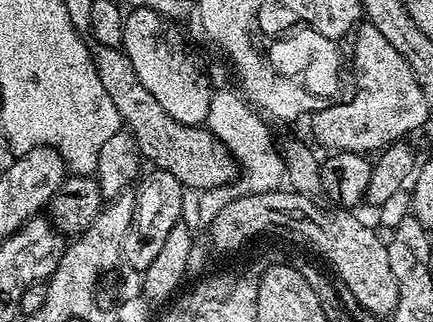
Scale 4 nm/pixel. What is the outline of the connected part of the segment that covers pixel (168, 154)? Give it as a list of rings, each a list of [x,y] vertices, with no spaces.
[[[93,43],[91,50],[92,61],[98,70],[98,78],[102,78],[102,86],[106,86],[106,94],[110,94],[110,102],[114,102],[123,127],[132,133],[139,153],[147,163],[149,160],[152,166],[174,174],[174,178],[178,178],[178,182],[188,190],[223,188],[224,185],[231,184],[237,179],[238,165],[236,159],[228,153],[228,147],[213,132],[209,132],[207,127],[183,124],[170,118],[170,114],[166,114],[166,110],[162,110],[162,106],[158,106],[154,94],[150,94],[150,90],[146,90],[146,86],[140,84],[138,74],[126,53],[120,48],[110,48],[98,43]]]

